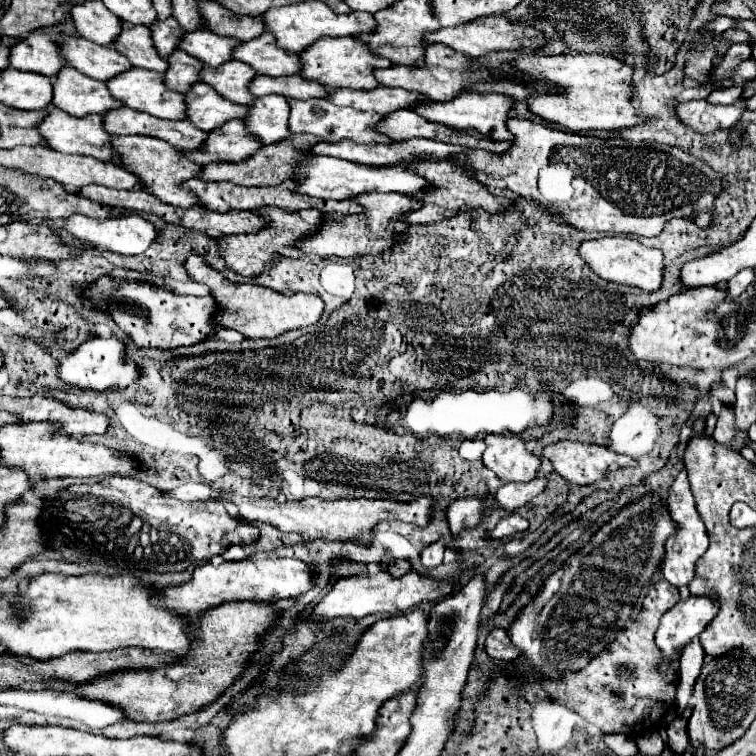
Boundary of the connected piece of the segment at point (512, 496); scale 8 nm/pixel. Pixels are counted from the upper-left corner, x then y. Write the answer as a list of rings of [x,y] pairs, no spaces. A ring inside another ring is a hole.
[[[539,472],[539,476],[533,478],[531,482],[525,482],[525,484],[509,482],[509,484],[503,484],[497,490],[493,502],[495,502],[495,506],[501,506],[501,508],[513,512],[515,508],[525,506],[531,498],[539,496],[545,488],[547,488],[547,478]]]

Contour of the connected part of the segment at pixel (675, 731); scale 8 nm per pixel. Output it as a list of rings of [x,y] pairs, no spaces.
[[[685,708],[681,716],[677,716],[667,726],[667,746],[673,754],[685,754],[689,748],[689,736],[687,736],[687,720],[691,716],[691,708]]]

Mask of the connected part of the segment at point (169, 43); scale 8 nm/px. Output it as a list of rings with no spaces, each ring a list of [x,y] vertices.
[[[169,18],[169,20],[163,20],[163,22],[159,20],[157,28],[151,28],[151,32],[153,32],[153,42],[155,42],[157,52],[161,52],[161,56],[165,56],[165,58],[169,54],[173,54],[173,50],[179,48],[181,36],[187,34],[175,18]]]

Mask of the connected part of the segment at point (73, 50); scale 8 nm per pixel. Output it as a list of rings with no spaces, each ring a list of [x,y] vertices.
[[[81,36],[61,38],[61,54],[65,54],[67,64],[75,70],[105,82],[133,68],[129,60],[121,56],[115,48],[101,48],[97,44],[89,44],[89,40]]]

